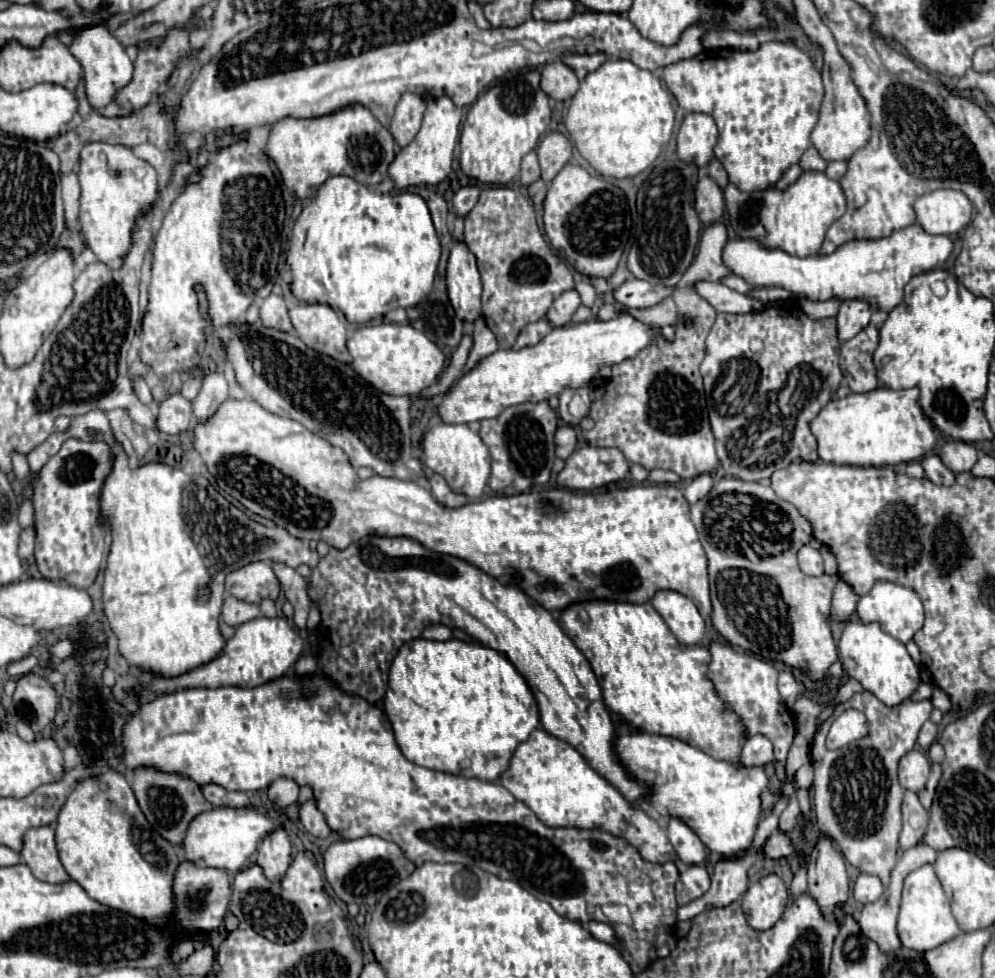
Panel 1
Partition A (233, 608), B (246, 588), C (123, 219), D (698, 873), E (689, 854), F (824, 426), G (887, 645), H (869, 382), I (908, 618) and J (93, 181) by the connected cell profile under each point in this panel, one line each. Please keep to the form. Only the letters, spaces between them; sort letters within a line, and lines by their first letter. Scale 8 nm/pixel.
A
B
C J
D
E
F
G
H
I

